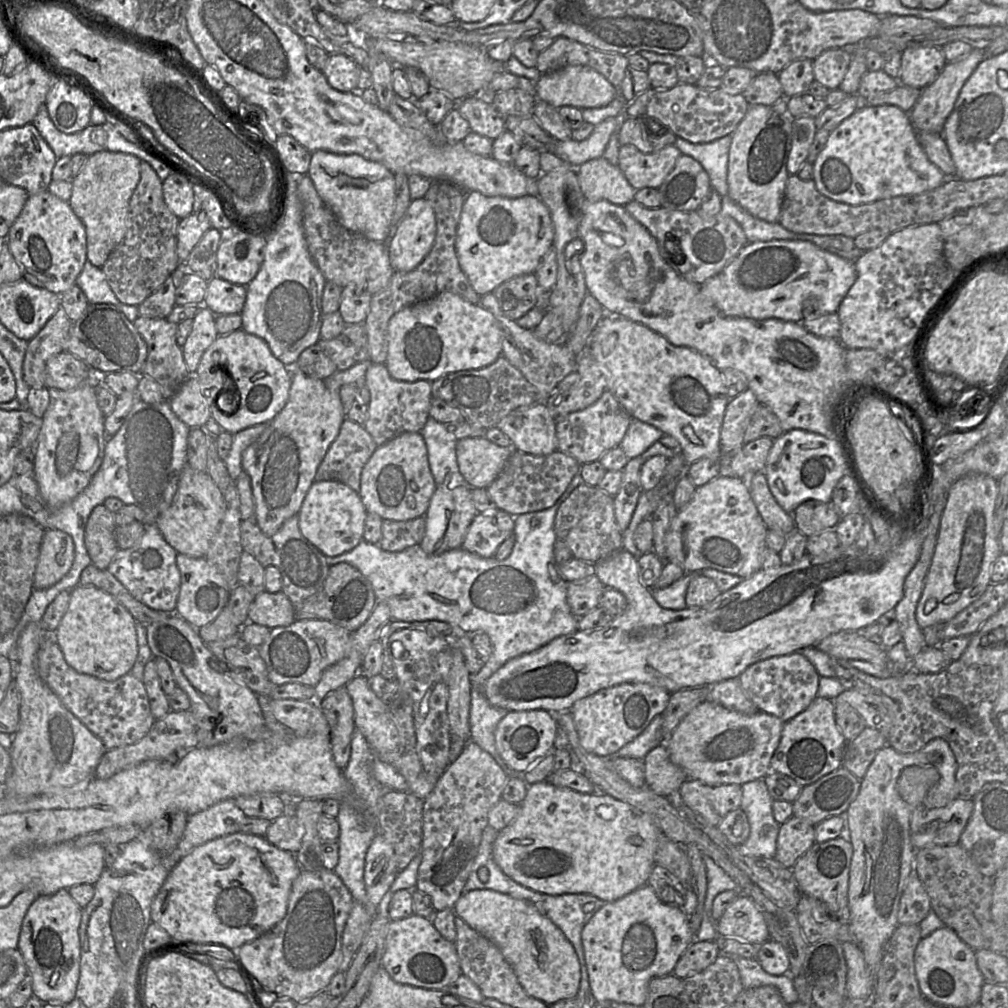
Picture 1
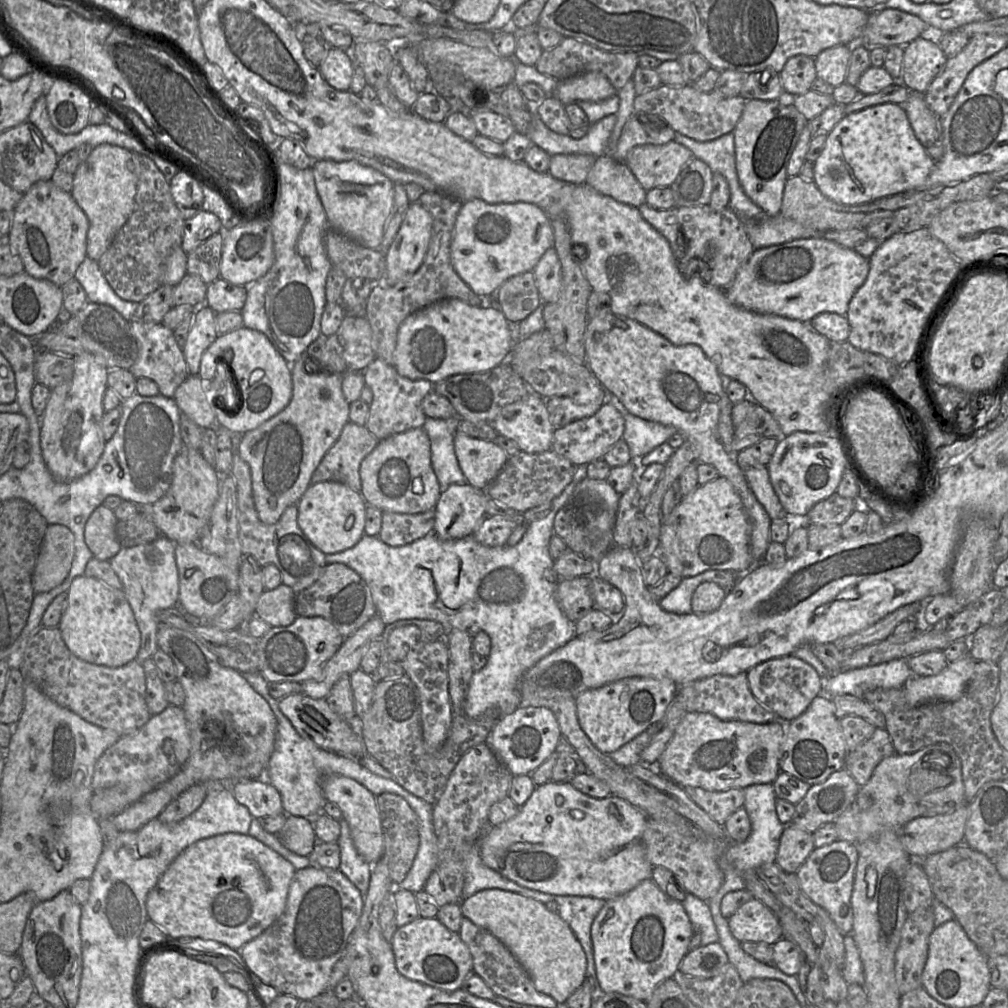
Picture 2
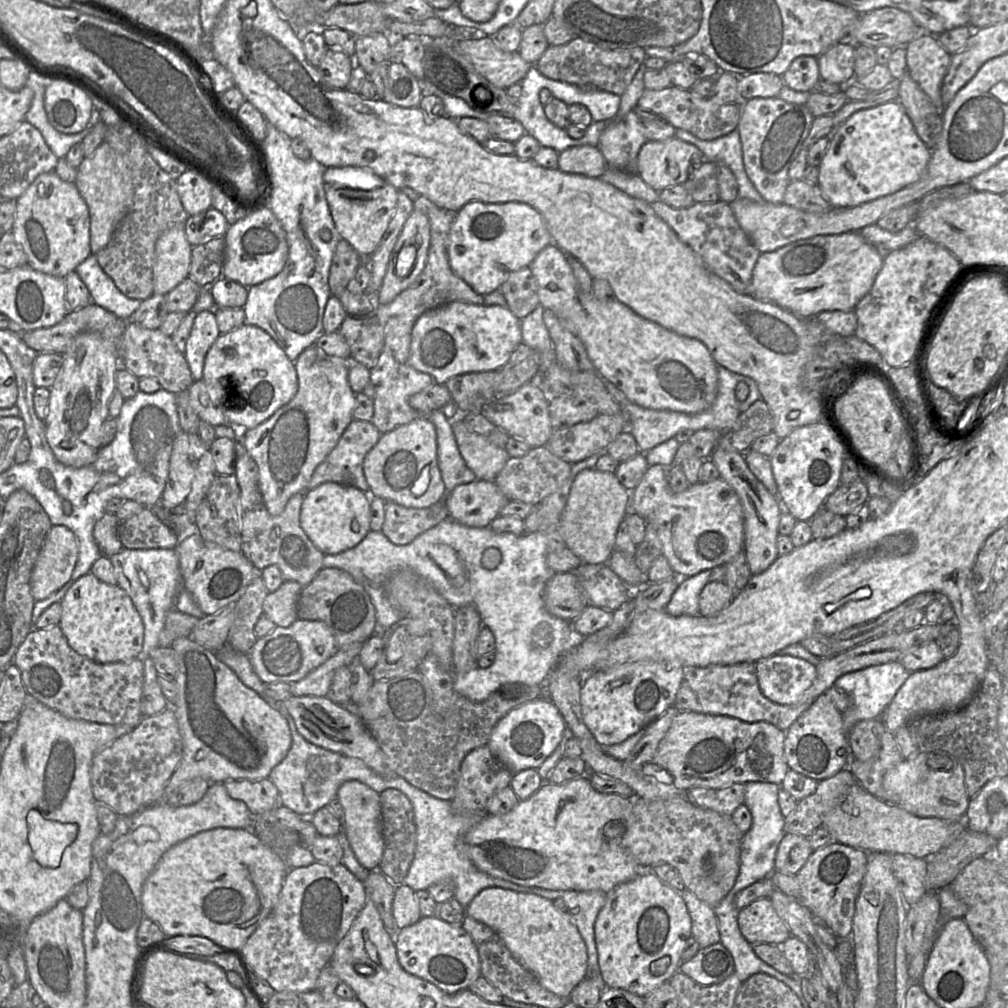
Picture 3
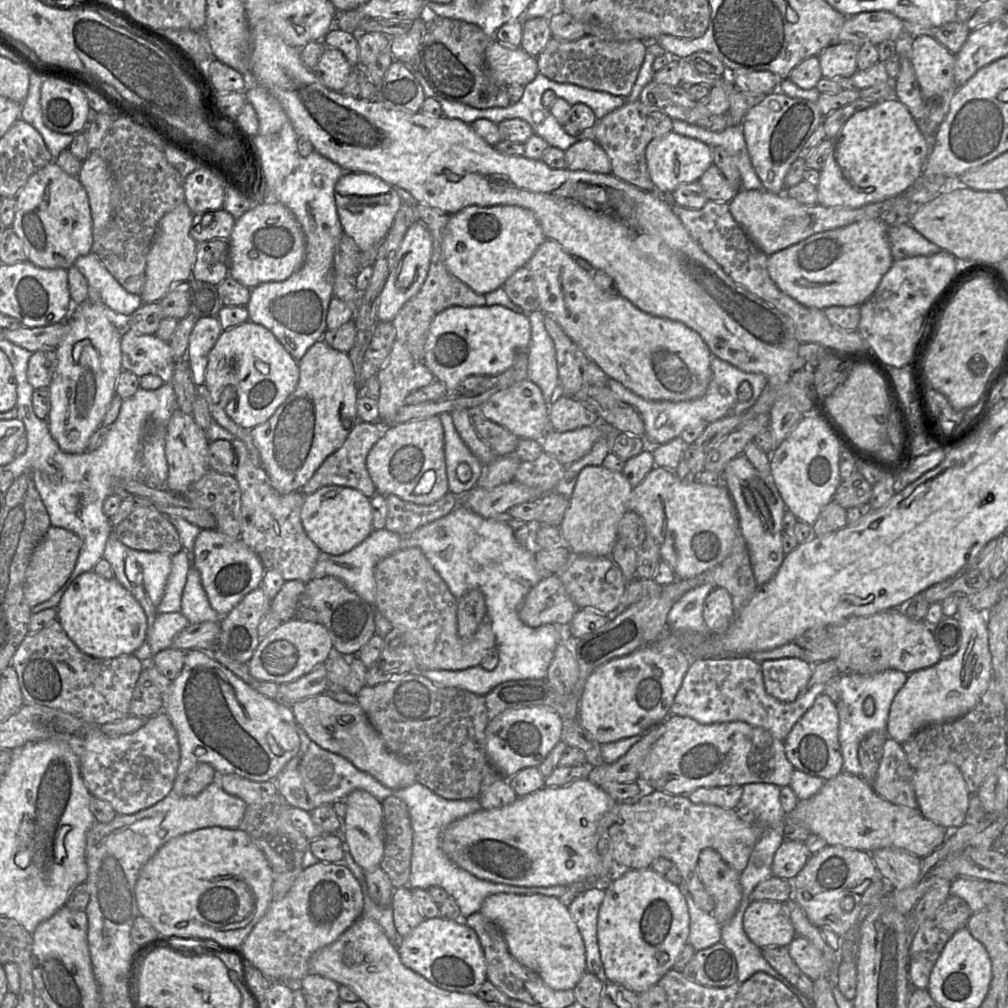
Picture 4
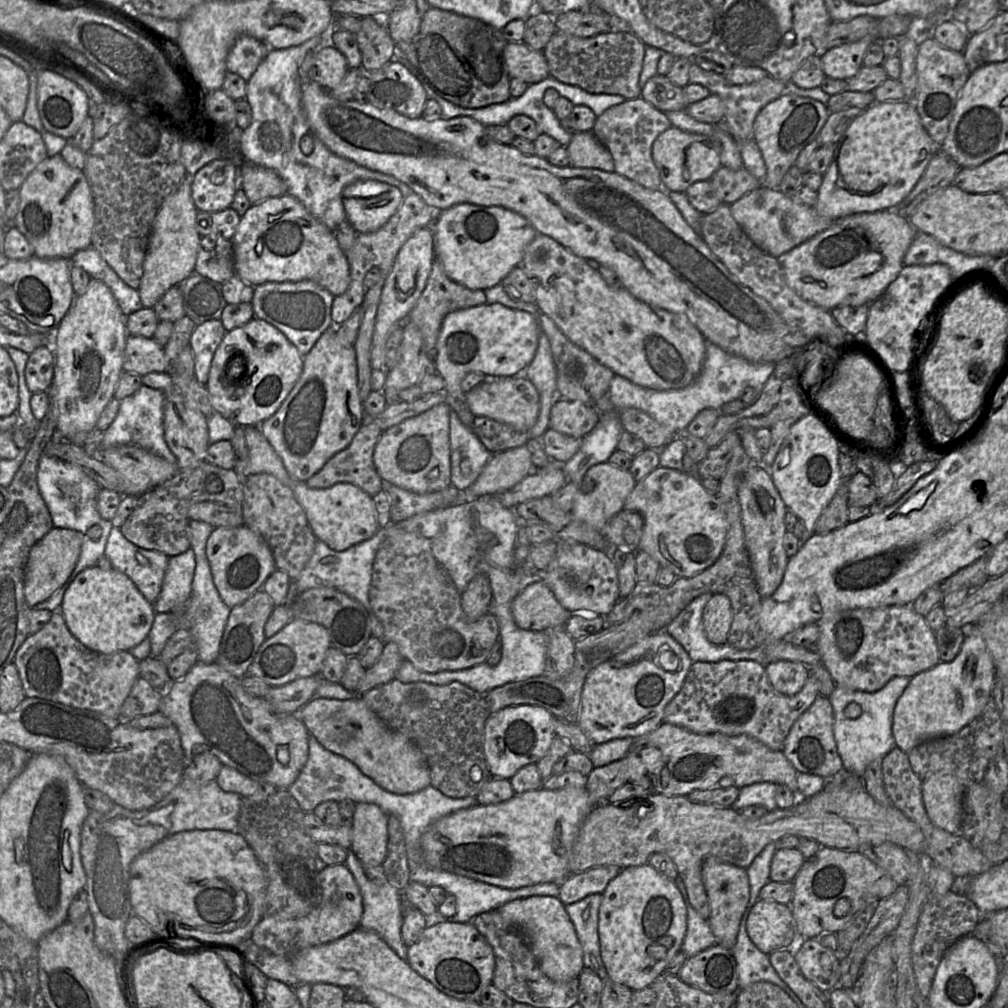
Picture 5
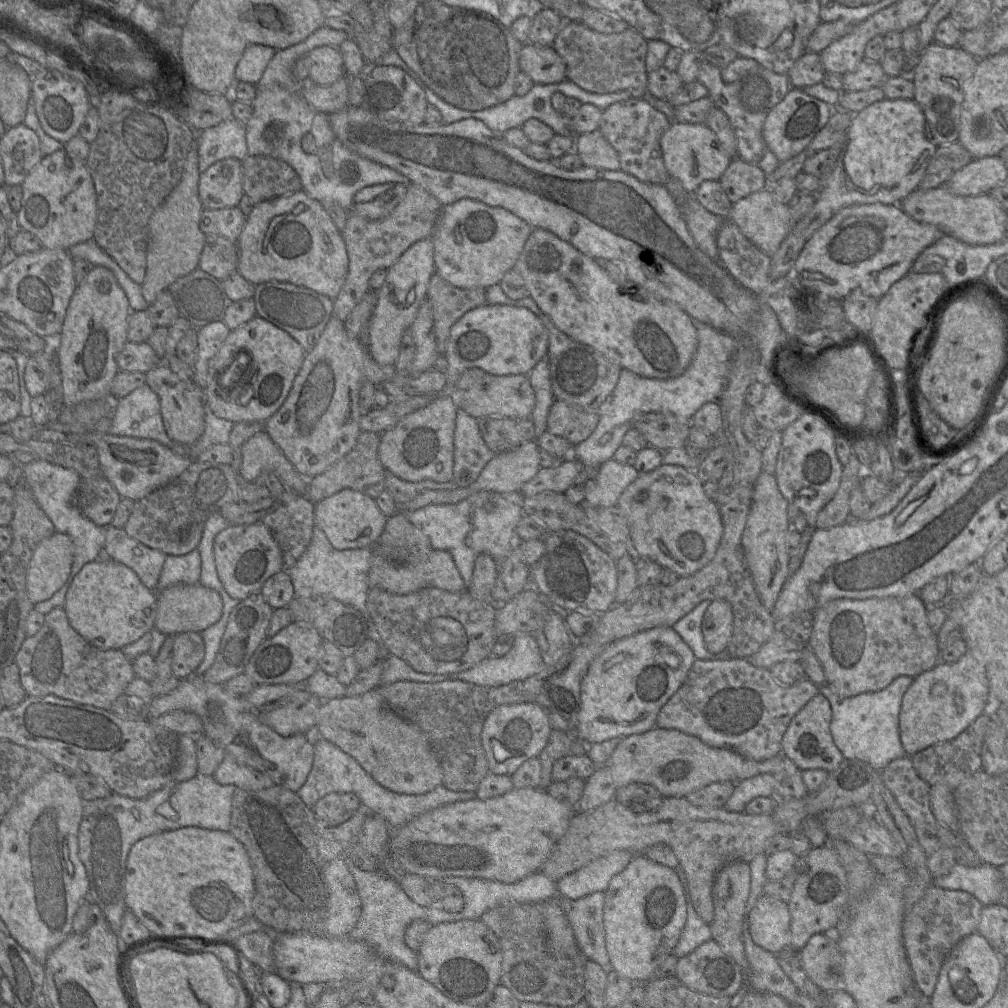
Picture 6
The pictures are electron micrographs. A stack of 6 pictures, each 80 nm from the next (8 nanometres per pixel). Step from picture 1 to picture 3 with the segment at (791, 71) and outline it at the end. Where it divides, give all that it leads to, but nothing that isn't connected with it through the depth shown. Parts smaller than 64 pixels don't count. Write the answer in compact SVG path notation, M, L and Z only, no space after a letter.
M799 56L795 58L782 75L784 85L798 92L811 92L819 80L817 57Z

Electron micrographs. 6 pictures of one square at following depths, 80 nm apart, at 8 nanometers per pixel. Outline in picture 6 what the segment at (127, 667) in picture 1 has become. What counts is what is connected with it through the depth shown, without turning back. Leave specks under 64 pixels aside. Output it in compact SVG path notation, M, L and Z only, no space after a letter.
M95 560L74 577L63 608L71 627L88 643L102 650L122 649L154 628L156 594L126 565Z

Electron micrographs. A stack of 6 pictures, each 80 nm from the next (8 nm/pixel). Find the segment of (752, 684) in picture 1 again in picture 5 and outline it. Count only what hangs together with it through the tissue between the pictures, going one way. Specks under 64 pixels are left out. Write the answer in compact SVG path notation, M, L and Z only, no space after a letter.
M787 660L767 662L764 668L773 689L786 696L799 692L810 675L809 667Z

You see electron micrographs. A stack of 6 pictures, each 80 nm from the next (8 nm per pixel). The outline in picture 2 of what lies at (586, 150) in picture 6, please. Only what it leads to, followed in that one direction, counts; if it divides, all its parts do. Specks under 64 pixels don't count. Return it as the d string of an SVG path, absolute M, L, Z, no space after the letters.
M587 154L552 155L548 173L568 183L584 184L595 160L595 156Z

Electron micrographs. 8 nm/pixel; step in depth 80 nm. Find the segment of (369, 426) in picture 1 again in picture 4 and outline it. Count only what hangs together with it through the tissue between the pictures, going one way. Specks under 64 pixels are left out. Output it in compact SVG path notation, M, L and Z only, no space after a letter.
M396 340L387 363L376 374L380 382L379 420L383 427L394 425L398 411L413 391L435 381L434 374L413 358L404 342Z

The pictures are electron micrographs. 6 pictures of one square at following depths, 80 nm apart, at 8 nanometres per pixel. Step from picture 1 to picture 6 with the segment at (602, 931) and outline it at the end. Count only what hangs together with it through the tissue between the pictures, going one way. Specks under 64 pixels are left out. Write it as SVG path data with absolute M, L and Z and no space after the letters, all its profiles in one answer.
M637 855L610 881L604 891L603 927L605 947L612 970L633 984L648 982L661 963L672 954L686 923L686 901L675 869Z

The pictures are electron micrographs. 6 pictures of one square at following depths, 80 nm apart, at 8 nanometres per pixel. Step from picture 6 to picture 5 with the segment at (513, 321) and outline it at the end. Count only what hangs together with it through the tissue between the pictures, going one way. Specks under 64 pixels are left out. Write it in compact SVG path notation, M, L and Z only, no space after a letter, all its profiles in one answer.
M500 303L474 306L449 313L440 330L436 343L435 367L445 381L446 403L456 412L461 422L473 428L475 416L471 412L461 382L469 372L480 372L486 377L507 377L522 375L533 360L541 332L538 318L523 310L509 308Z

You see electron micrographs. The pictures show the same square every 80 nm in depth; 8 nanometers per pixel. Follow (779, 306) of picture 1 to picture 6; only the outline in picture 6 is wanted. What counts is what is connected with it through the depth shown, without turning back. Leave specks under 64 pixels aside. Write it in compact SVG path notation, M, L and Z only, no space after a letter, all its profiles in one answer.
M882 203L874 204L863 204L863 205L853 205L841 209L832 218L824 224L818 231L816 231L812 237L807 241L803 247L800 255L798 256L795 264L792 268L792 279L795 279L796 283L800 287L806 290L805 294L822 294L831 299L843 300L847 295L849 295L854 289L860 288L868 295L880 299L883 297L890 287L904 277L907 273L911 271L912 265L917 259L917 257L930 245L935 243L944 234L936 226L918 222L911 218L898 204L886 205Z

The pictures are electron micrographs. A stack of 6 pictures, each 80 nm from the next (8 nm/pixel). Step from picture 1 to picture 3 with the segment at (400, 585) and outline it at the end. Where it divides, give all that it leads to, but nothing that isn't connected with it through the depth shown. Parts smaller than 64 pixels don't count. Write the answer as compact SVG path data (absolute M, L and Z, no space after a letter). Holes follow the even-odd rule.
M568 489L557 493L557 490L540 502L547 519L547 530L529 534L497 533L489 526L483 528L469 527L452 519L445 519L435 527L417 536L411 543L396 545L382 531L369 531L365 538L355 547L338 554L325 555L323 568L338 568L348 572L368 593L376 611L377 631L388 629L401 620L400 614L385 596L385 584L389 577L401 568L410 568L428 580L435 589L455 608L473 605L480 614L483 626L489 628L495 637L495 660L488 668L474 667L465 674L453 674L455 692L472 702L486 700L493 692L505 684L519 683L528 686L544 685L552 669L557 665L561 655L576 640L572 622L550 614L544 602L546 583L555 572L548 566L547 532L557 528L570 492ZM488 548L496 548L501 553L501 562L493 570L482 566L483 552Z

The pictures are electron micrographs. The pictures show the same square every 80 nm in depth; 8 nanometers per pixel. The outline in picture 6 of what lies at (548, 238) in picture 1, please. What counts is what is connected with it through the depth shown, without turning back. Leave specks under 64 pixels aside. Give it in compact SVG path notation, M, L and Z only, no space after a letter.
M469 198L443 205L432 234L435 271L447 282L462 289L483 288L499 284L503 276L514 268L533 228L525 221L500 207L488 206Z

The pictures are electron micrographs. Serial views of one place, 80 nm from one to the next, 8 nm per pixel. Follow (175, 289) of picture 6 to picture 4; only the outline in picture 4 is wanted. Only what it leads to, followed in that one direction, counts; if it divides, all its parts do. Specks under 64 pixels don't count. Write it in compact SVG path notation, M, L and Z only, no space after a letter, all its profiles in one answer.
M190 279L189 282L189 312L196 318L217 316L224 306L217 286L194 279Z

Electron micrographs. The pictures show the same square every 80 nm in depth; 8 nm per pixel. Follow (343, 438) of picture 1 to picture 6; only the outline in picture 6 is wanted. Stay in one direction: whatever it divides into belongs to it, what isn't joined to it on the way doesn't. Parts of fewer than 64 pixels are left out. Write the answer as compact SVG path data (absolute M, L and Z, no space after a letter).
M369 431L361 432L354 448L348 454L332 464L320 475L308 478L307 491L302 496L315 504L343 489L357 490L373 499L379 497L385 490L385 477L387 472L378 455L380 441L381 434Z

